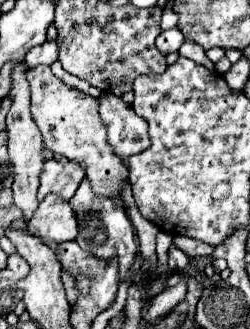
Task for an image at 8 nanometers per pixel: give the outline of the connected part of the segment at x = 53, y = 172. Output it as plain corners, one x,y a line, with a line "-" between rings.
46,160
44,170
40,174
40,190
38,200
42,200
46,194
62,196
62,200
70,200
80,186
84,178
84,168
76,162
60,164
56,160

